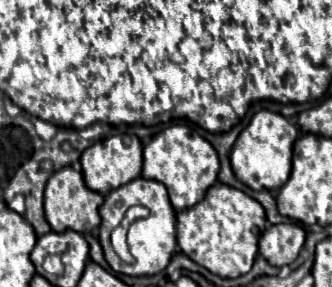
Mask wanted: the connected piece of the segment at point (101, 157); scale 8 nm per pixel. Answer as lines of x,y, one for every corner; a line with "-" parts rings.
115,135
100,140
82,152
82,174
84,182
90,190
106,196
110,190
128,184
130,180
140,176
142,170
142,143
135,135

